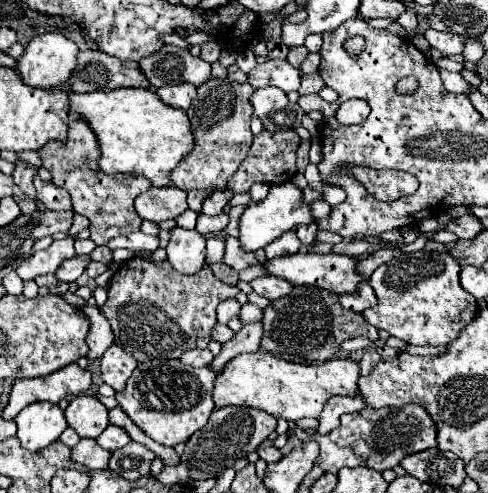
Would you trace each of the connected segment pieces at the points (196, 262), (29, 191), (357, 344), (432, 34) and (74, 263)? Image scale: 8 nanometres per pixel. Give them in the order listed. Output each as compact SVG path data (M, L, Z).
M172 228L166 252L172 268L182 274L196 274L206 264L206 240L196 230Z
M18 160L18 162L16 162L14 182L16 182L16 186L18 186L28 198L32 198L32 200L36 200L36 190L34 190L34 184L32 184L36 172L38 172L38 170L36 170L32 164L28 164L28 162L24 162L24 160Z
M352 338L352 340L344 340L344 344L340 344L340 346L344 352L356 352L362 348L368 348L370 344L372 342L368 338Z
M428 28L424 32L424 38L430 42L432 48L440 50L444 56L456 56L462 54L462 46L464 46L464 36L452 34L452 32L438 32Z
M74 256L72 260L64 260L60 264L60 268L56 270L56 278L60 282L74 282L78 280L78 276L86 270L86 266L90 264L90 258L88 256Z

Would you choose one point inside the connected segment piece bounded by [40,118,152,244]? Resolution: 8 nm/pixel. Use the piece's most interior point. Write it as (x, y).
(108, 203)

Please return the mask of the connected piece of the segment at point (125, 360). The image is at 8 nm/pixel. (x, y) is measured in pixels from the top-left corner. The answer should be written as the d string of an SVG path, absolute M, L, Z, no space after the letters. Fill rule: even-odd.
M112 346L104 352L101 362L101 378L108 386L112 386L114 390L122 390L126 380L130 378L130 374L136 368L136 360L132 354L124 352L118 346Z

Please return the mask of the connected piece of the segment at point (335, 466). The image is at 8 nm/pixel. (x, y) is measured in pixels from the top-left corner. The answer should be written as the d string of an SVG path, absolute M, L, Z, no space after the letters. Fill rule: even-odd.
M404 404L400 408L364 408L354 414L344 414L336 430L326 436L316 434L312 438L320 444L320 456L316 458L316 464L324 472L336 474L344 466L368 466L372 470L384 472L400 464L404 456L436 448L436 426L422 406Z

